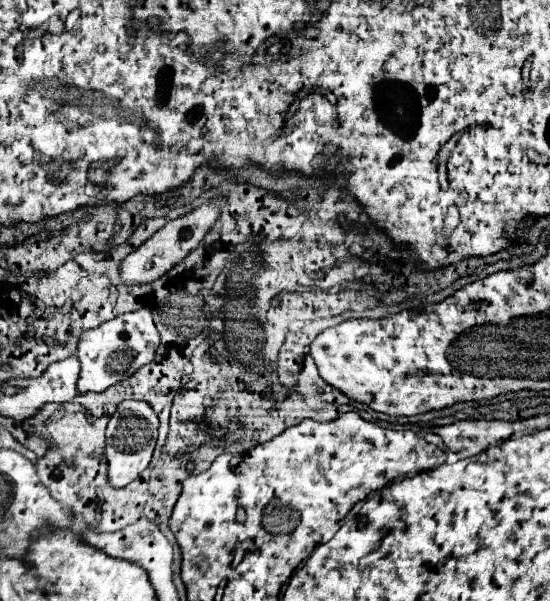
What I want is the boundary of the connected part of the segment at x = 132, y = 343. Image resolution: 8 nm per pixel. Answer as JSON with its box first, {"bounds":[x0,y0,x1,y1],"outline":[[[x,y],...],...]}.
{"bounds":[77,308,159,394],"outline":[[[147,308],[129,312],[129,314],[121,314],[115,320],[101,324],[99,328],[83,332],[79,340],[79,348],[77,348],[77,356],[81,364],[79,394],[105,392],[109,386],[121,380],[127,380],[141,366],[149,364],[155,358],[157,346],[159,346],[159,332]]]}

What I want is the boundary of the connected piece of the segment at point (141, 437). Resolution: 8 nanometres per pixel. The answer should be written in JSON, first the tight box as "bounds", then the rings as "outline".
{"bounds":[105,400,159,488],"outline":[[[125,400],[123,404],[117,406],[117,412],[111,416],[107,426],[107,446],[105,446],[105,458],[109,468],[107,478],[109,484],[113,484],[113,488],[127,486],[149,466],[157,442],[157,428],[159,418],[155,416],[153,408],[147,402]]]}

